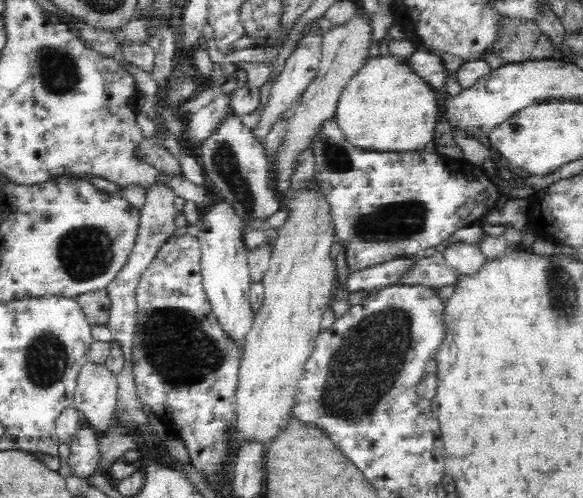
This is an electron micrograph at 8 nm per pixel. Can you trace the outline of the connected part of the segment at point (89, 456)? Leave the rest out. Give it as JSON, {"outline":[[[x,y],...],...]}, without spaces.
{"outline":[[[81,415],[73,439],[69,443],[71,455],[67,460],[75,476],[86,478],[94,474],[99,458],[99,438],[99,433]]]}

